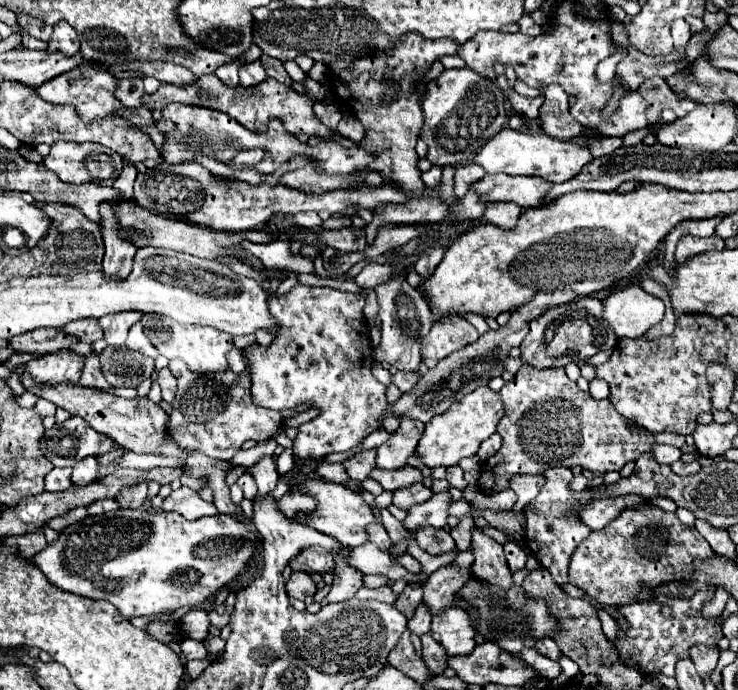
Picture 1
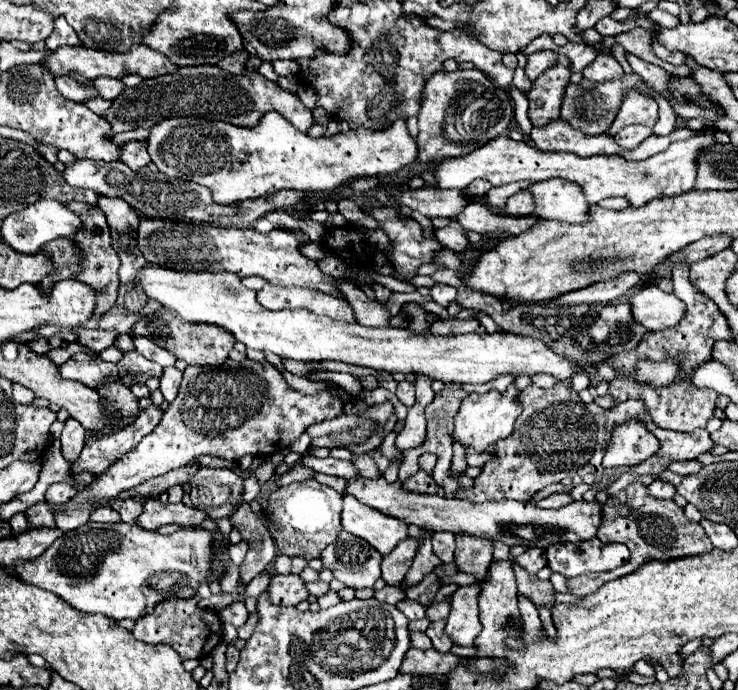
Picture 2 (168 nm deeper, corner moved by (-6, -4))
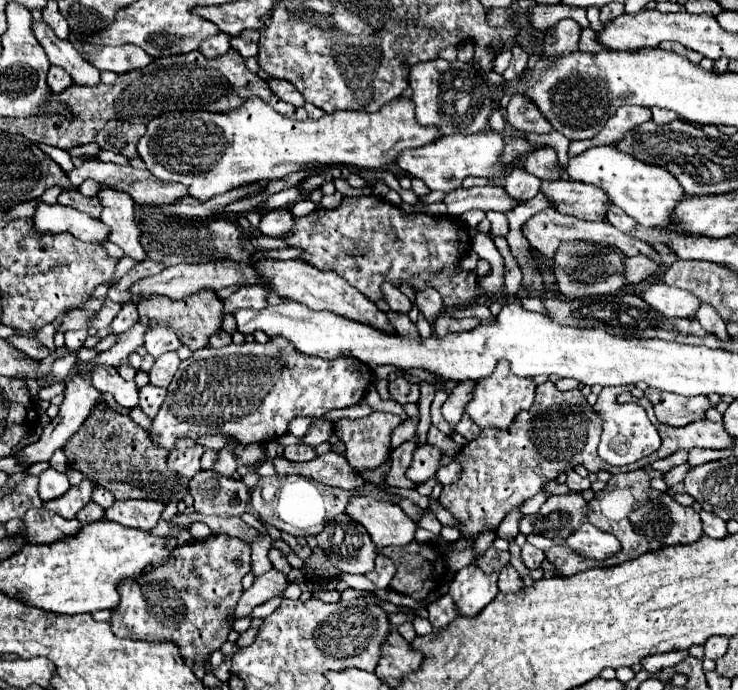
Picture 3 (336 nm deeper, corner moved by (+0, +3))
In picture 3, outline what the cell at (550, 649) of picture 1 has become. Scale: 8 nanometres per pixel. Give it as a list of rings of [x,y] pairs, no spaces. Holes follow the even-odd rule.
[[[508,563],[508,565],[500,571],[498,587],[500,587],[500,591],[508,591],[508,593],[518,593],[518,591],[524,587],[524,583],[522,583],[516,567],[512,567],[512,565]]]

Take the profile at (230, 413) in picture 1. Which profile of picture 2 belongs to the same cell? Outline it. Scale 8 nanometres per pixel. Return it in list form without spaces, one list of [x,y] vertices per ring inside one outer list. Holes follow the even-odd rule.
[[[226,360],[220,368],[200,368],[200,366],[188,366],[184,370],[184,378],[182,378],[182,386],[180,392],[176,396],[176,400],[168,406],[168,410],[164,412],[160,424],[142,438],[142,442],[128,452],[128,456],[120,458],[120,464],[112,464],[112,470],[106,470],[104,474],[98,476],[98,480],[92,484],[90,490],[84,492],[76,492],[74,486],[70,484],[52,484],[46,492],[46,502],[48,504],[66,504],[72,498],[72,508],[68,508],[68,512],[60,512],[60,516],[56,516],[56,526],[62,532],[74,530],[82,524],[88,522],[90,512],[94,510],[92,504],[94,500],[104,500],[104,496],[116,496],[120,494],[124,488],[134,488],[140,482],[146,482],[154,476],[160,476],[168,470],[186,466],[188,462],[194,462],[198,456],[208,454],[208,456],[218,456],[230,462],[238,462],[242,456],[246,454],[254,454],[254,456],[262,456],[262,454],[276,454],[286,450],[310,424],[322,422],[324,418],[334,418],[342,414],[342,402],[340,398],[324,392],[324,394],[316,394],[316,396],[304,396],[300,392],[296,392],[294,388],[290,388],[286,384],[286,380],[280,376],[280,372],[270,364],[270,362],[252,362],[252,360],[244,360],[244,362],[232,362]]]

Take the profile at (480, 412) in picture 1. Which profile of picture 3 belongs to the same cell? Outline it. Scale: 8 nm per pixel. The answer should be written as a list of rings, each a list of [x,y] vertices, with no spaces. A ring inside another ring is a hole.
[[[501,360],[490,377],[478,381],[478,385],[474,389],[474,401],[466,405],[466,413],[482,429],[484,427],[506,429],[516,419],[516,415],[522,409],[530,409],[532,407],[532,403],[534,403],[534,391],[536,391],[534,379],[514,375],[509,370],[508,362]]]

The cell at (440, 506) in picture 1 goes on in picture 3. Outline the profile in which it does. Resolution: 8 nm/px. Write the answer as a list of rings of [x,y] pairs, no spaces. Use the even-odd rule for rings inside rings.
[[[378,555],[378,557],[376,557],[376,567],[374,567],[374,571],[366,573],[366,577],[368,577],[376,587],[386,589],[388,583],[390,583],[390,579],[394,577],[394,563],[392,563],[388,557]]]

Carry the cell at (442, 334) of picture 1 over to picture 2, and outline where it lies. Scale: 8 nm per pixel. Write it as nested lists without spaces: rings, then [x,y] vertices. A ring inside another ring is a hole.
[[[466,318],[466,320],[438,320],[430,326],[430,332],[434,336],[456,336],[456,334],[484,334],[486,328],[476,320],[476,318]]]

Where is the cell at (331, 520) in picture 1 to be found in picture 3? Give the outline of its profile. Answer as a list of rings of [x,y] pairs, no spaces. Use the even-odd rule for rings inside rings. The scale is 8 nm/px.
[[[354,497],[346,513],[366,527],[378,549],[388,545],[408,545],[414,541],[418,529],[400,505],[378,501],[374,497]]]

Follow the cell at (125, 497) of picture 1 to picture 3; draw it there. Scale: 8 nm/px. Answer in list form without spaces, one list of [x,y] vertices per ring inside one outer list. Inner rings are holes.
[[[96,487],[96,489],[92,491],[92,501],[106,509],[108,505],[112,505],[112,503],[114,503],[114,495],[110,495],[110,493],[108,493],[106,489],[102,489],[102,487]]]

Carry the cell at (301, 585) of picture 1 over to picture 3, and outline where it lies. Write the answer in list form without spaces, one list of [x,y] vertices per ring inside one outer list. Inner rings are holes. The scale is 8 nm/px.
[[[270,569],[268,573],[256,577],[254,585],[250,589],[246,589],[234,609],[234,615],[236,617],[246,617],[252,613],[252,609],[256,605],[262,605],[266,603],[268,599],[280,595],[284,589],[288,587],[288,581],[286,581],[286,575],[282,575],[280,571],[276,569]]]

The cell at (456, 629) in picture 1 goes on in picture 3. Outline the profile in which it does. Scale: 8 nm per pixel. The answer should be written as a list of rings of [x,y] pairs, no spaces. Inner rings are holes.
[[[468,565],[456,573],[450,595],[462,615],[478,615],[498,595],[498,573],[484,573],[476,565]]]

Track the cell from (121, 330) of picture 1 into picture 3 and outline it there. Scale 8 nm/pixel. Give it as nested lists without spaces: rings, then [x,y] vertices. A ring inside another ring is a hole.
[[[100,185],[96,197],[102,203],[100,219],[112,229],[110,241],[120,245],[124,255],[144,261],[146,251],[140,243],[140,233],[136,227],[136,203],[130,199],[130,195],[114,191],[108,185]]]

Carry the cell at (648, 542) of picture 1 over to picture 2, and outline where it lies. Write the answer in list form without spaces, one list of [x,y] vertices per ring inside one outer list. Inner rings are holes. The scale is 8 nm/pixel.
[[[630,484],[626,490],[622,490],[616,496],[610,496],[604,504],[602,512],[602,524],[598,528],[598,538],[604,542],[624,542],[630,550],[630,560],[610,572],[602,574],[582,574],[572,580],[568,580],[568,592],[576,596],[588,596],[594,594],[602,584],[622,578],[626,574],[632,574],[648,560],[674,560],[682,556],[694,556],[712,550],[712,542],[708,540],[704,528],[696,522],[686,520],[682,508],[674,500],[656,500],[646,494],[644,484]],[[626,506],[626,514],[620,514],[620,510]]]

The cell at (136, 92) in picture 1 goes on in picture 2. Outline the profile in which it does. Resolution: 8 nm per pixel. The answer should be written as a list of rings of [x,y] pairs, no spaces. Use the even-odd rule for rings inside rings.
[[[100,78],[100,80],[94,80],[94,84],[100,96],[106,100],[116,100],[126,90],[126,84],[116,78]]]

